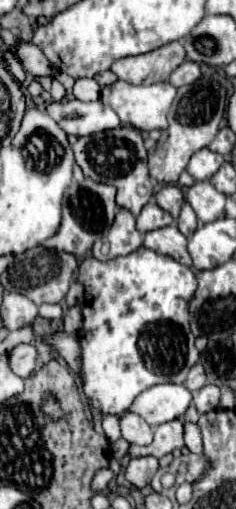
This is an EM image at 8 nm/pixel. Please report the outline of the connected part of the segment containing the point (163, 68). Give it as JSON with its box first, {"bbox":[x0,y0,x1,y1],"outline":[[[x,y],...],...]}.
{"bbox":[110,42,184,84],"outline":[[[170,42],[148,54],[120,58],[110,70],[128,84],[156,84],[168,80],[184,60],[184,46],[180,42]]]}

